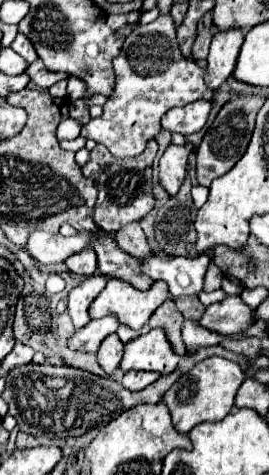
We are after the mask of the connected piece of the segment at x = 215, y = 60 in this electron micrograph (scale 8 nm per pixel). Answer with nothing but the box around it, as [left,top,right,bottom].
[204,28,244,90]

